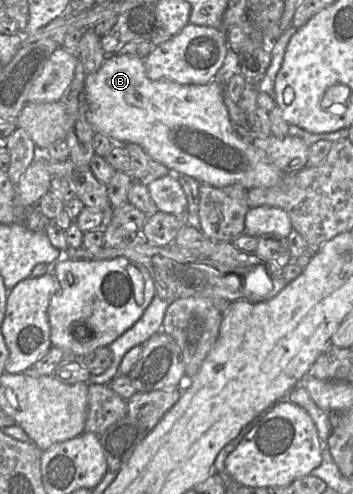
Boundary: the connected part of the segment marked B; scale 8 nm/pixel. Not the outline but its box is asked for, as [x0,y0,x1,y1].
[84,54,283,190]

